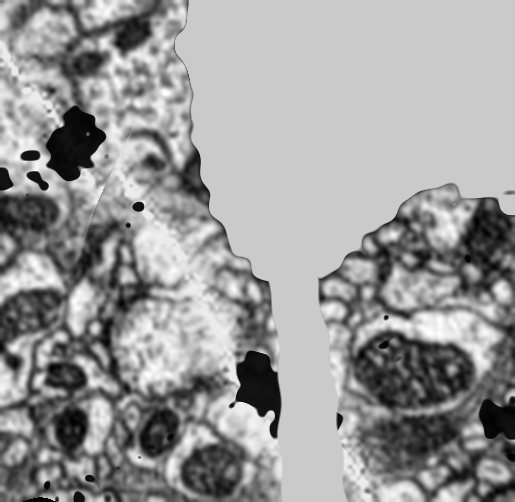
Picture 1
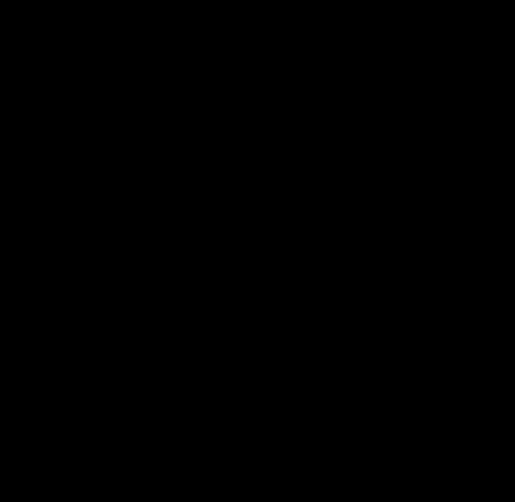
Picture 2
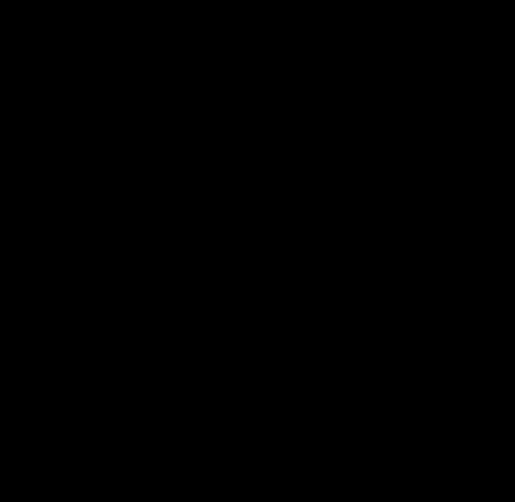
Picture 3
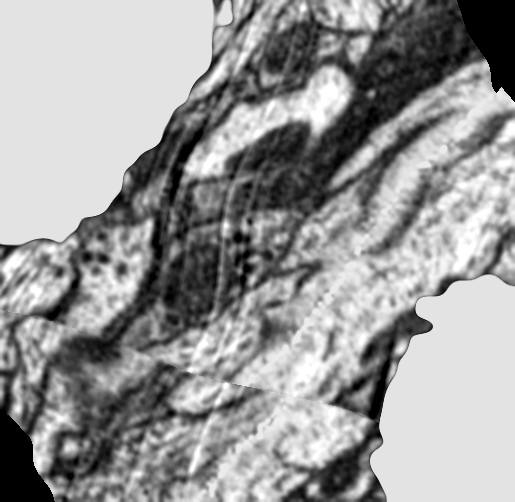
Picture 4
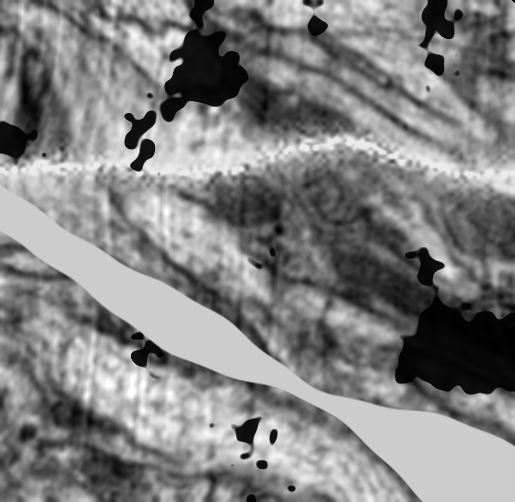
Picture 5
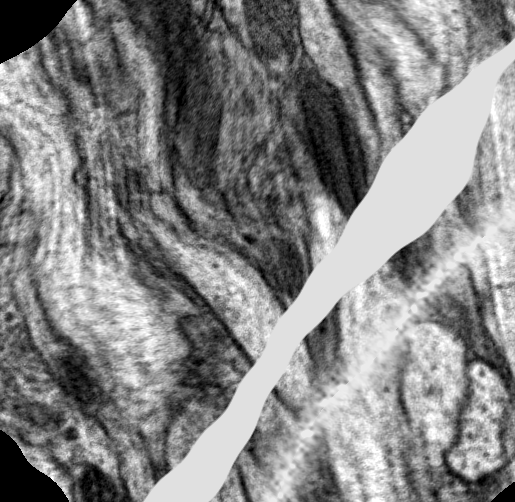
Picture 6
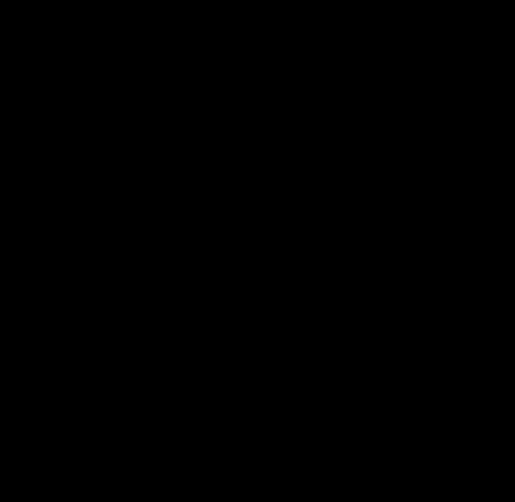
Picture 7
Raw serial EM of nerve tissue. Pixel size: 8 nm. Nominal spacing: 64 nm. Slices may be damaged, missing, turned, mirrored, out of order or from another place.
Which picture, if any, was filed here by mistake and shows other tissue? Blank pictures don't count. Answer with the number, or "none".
1

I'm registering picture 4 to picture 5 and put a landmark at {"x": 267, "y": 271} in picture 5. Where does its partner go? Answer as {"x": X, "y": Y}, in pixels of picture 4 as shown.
{"x": 277, "y": 268}

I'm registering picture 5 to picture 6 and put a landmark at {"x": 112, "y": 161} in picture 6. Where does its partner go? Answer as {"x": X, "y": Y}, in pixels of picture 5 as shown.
{"x": 338, "y": 372}

